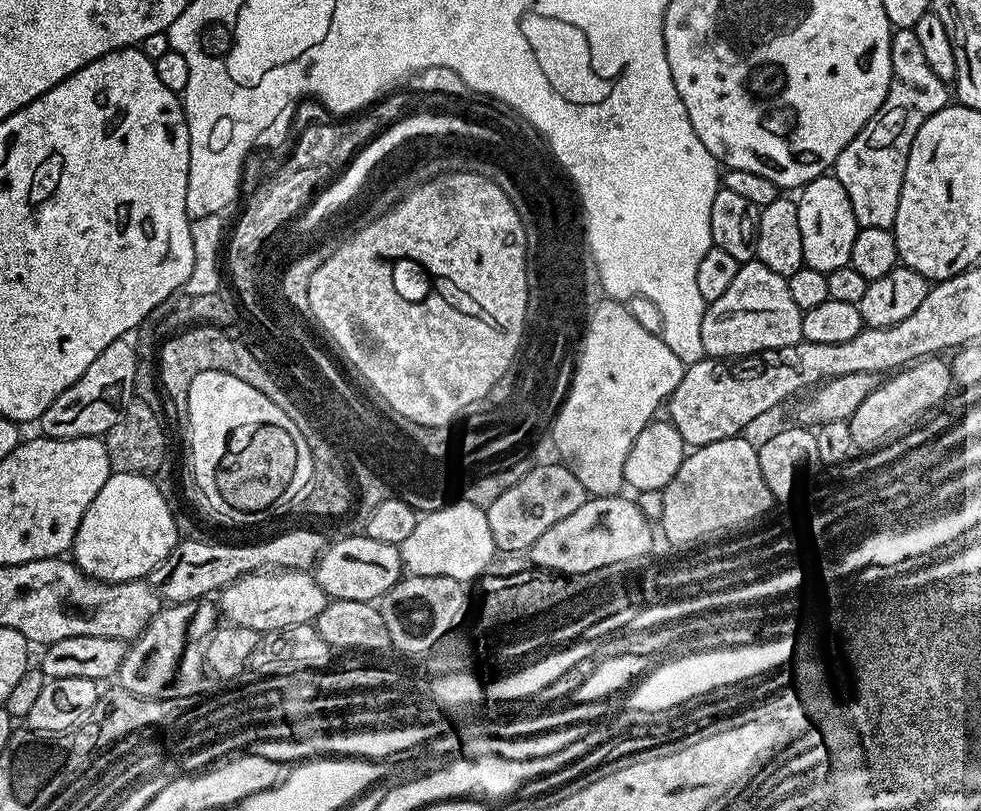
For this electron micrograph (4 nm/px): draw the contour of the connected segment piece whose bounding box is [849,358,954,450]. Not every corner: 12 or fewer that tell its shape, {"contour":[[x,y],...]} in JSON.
{"contour":[[944,358],[889,375],[854,410],[855,447],[887,444],[943,404]]}

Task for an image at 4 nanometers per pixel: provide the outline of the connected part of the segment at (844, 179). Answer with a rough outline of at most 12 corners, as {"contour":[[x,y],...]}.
{"contour":[[911,28],[879,112],[838,154],[857,225],[895,229],[910,146],[950,104]]}

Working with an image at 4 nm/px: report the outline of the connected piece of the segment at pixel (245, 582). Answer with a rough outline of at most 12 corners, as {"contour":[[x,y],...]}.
{"contour":[[257,570],[219,593],[232,626],[310,624],[330,597],[308,570]]}

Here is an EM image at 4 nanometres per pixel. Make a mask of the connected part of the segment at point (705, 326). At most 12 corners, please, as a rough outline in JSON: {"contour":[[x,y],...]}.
{"contour":[[745,260],[705,307],[702,346],[739,358],[802,339],[782,274]]}

